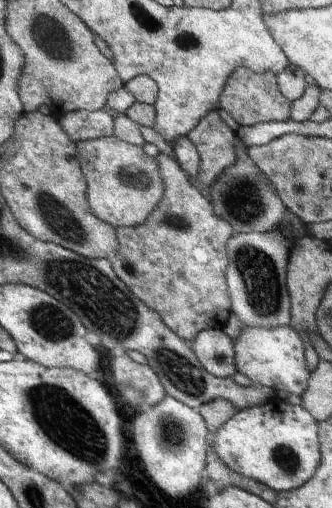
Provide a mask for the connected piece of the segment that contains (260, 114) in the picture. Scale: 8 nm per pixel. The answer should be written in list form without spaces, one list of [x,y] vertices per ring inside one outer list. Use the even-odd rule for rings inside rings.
[[[243,66],[230,74],[218,102],[220,108],[226,110],[240,126],[255,126],[259,122],[273,122],[273,120],[287,122],[290,118],[291,103],[284,94],[281,94],[273,72],[255,74]]]

